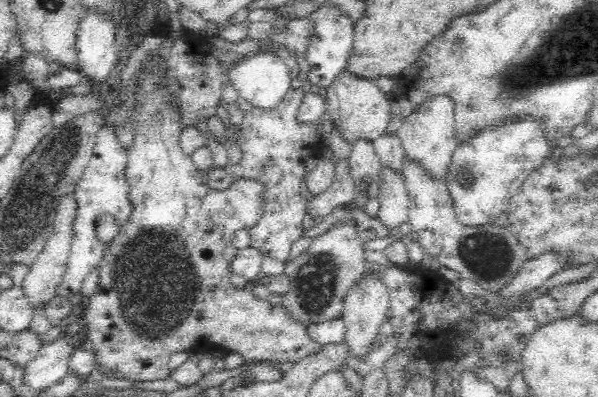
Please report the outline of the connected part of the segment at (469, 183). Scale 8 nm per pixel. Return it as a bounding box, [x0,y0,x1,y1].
[446,119,549,227]

